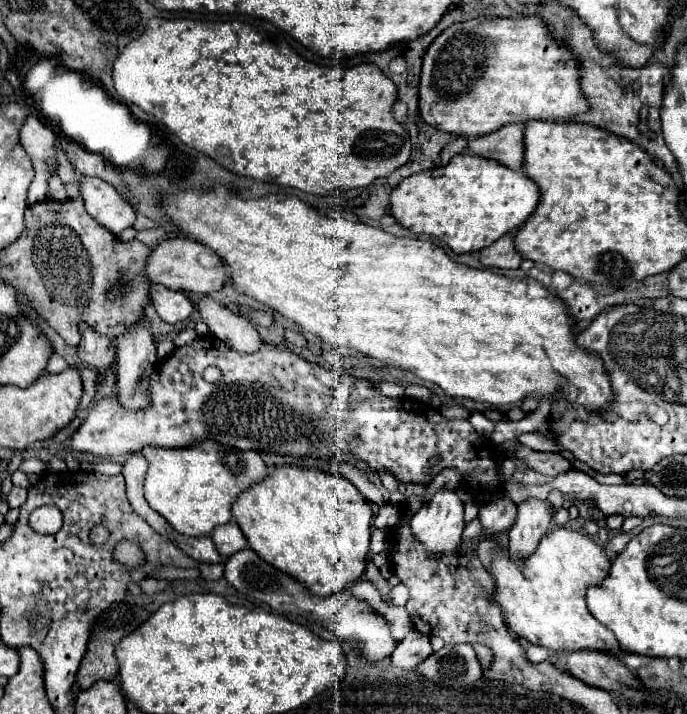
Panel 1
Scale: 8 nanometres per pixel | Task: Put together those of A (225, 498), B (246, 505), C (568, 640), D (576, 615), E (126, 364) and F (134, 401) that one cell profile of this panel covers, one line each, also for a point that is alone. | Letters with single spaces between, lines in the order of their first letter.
A
B
C D
E F

